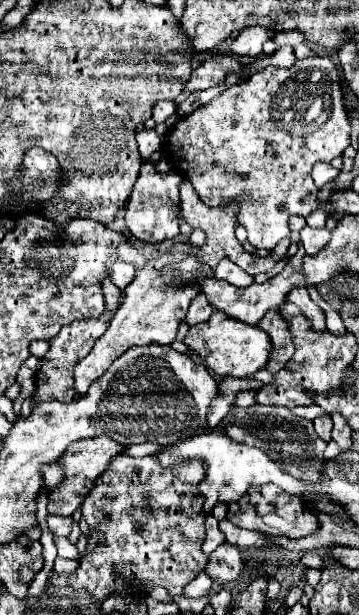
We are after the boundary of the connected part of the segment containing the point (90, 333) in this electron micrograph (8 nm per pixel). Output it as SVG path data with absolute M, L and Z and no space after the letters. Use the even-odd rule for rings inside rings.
M106 276L102 280L102 296L104 296L104 302L106 302L106 310L102 312L100 318L75 320L71 324L68 324L68 326L64 326L58 332L58 336L54 336L50 340L50 350L42 358L40 368L36 372L36 392L34 392L36 400L34 400L34 406L40 404L40 402L46 402L46 400L72 402L72 400L78 400L80 398L80 394L74 388L74 374L72 374L74 364L78 364L78 360L82 360L82 356L86 356L86 352L90 352L94 340L104 334L110 316L114 316L114 308L118 308L118 300L120 300L120 290L112 282L110 276Z

